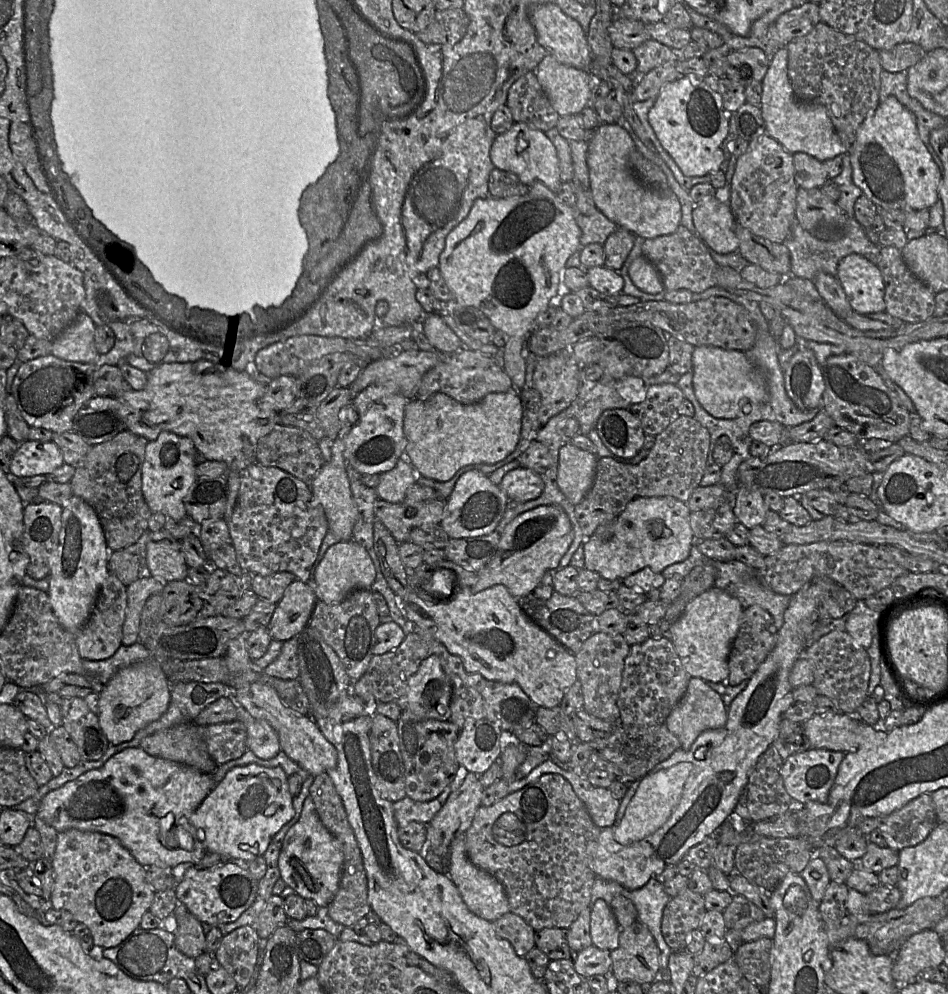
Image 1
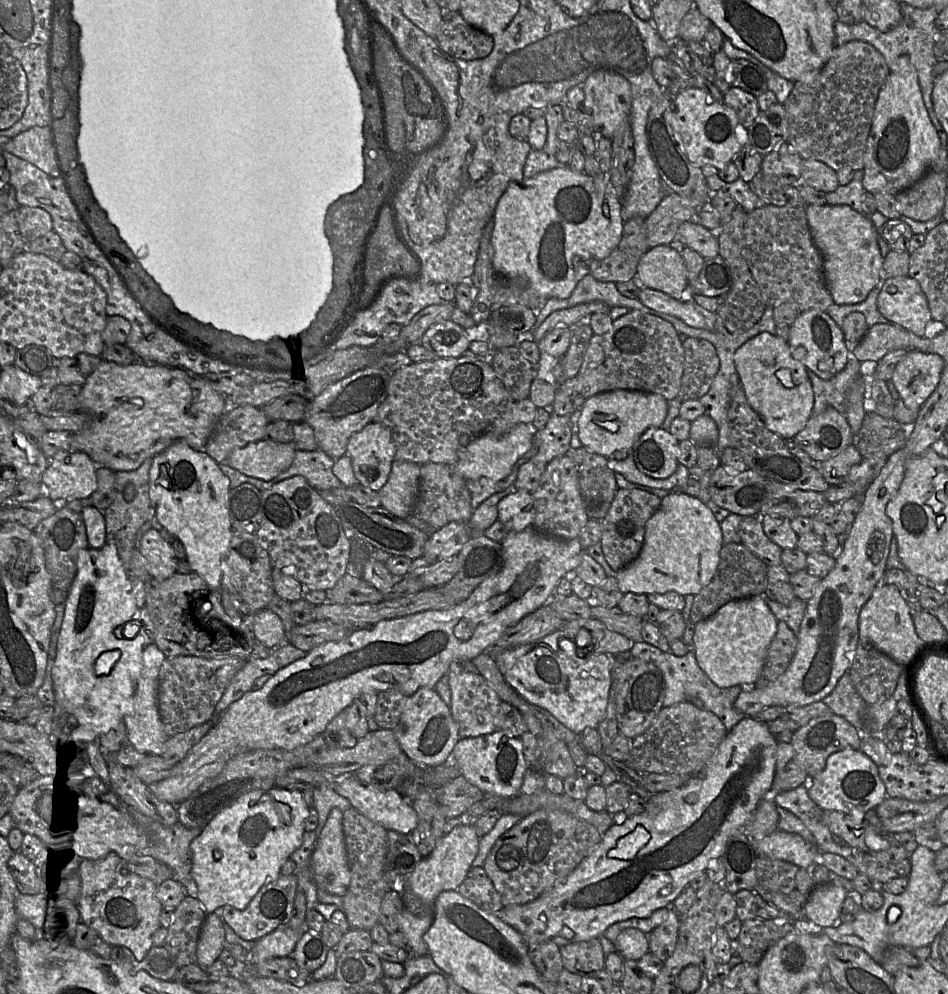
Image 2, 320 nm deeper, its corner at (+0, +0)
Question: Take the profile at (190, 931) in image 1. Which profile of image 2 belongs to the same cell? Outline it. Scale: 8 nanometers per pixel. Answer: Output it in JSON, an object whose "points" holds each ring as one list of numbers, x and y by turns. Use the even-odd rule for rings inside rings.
{"points":[[215,912,207,914,198,940,197,964,204,969,208,968,219,958,224,948,224,942,225,931,222,917,219,917]]}

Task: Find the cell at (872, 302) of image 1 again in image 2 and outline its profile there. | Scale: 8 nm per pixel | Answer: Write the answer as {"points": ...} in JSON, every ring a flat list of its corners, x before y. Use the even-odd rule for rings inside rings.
{"points":[[908,276,885,279,877,298,877,307,890,323,901,326,917,336,924,336,926,325,932,320,928,301,920,284]]}

